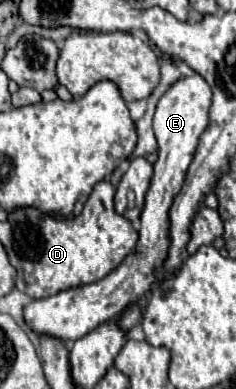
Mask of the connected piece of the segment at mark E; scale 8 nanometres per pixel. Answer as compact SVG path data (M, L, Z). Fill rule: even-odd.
M201 75L179 79L159 99L153 117L153 131L159 141L159 151L157 151L159 159L153 165L155 171L151 177L149 191L145 195L139 241L133 253L117 269L113 269L107 277L103 277L97 283L73 287L57 295L51 295L47 299L37 299L31 305L27 305L23 317L33 333L53 335L63 341L77 341L79 337L93 331L97 325L113 319L115 315L123 313L127 307L139 303L139 299L143 299L149 293L159 269L167 261L167 253L171 245L171 235L169 235L171 201L179 195L179 189L183 187L183 181L187 177L187 169L197 151L199 137L209 125L209 107L211 107L211 89Z

